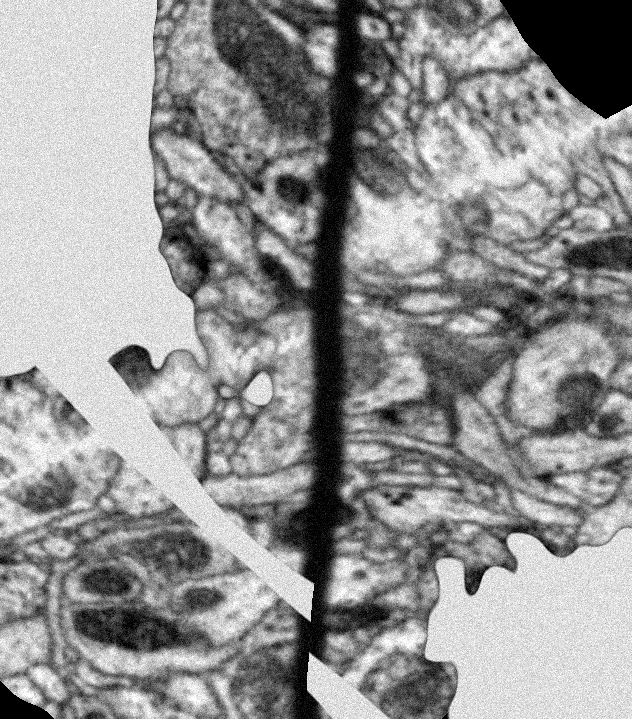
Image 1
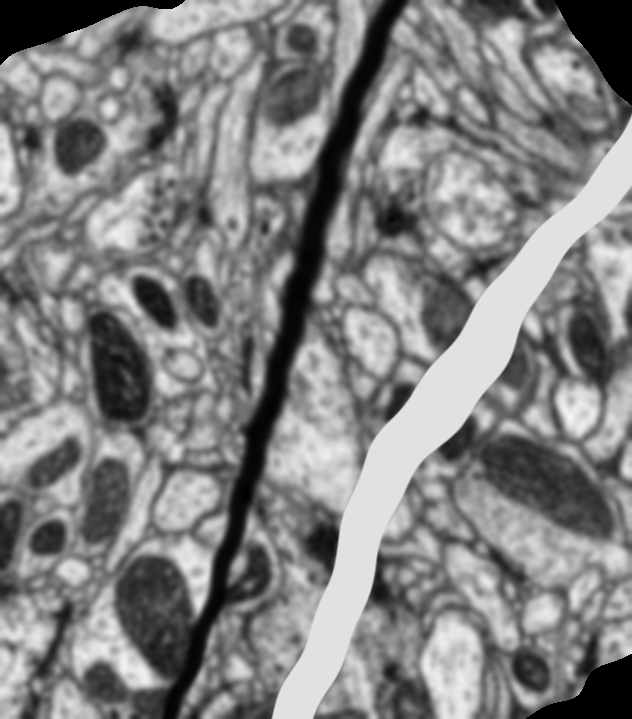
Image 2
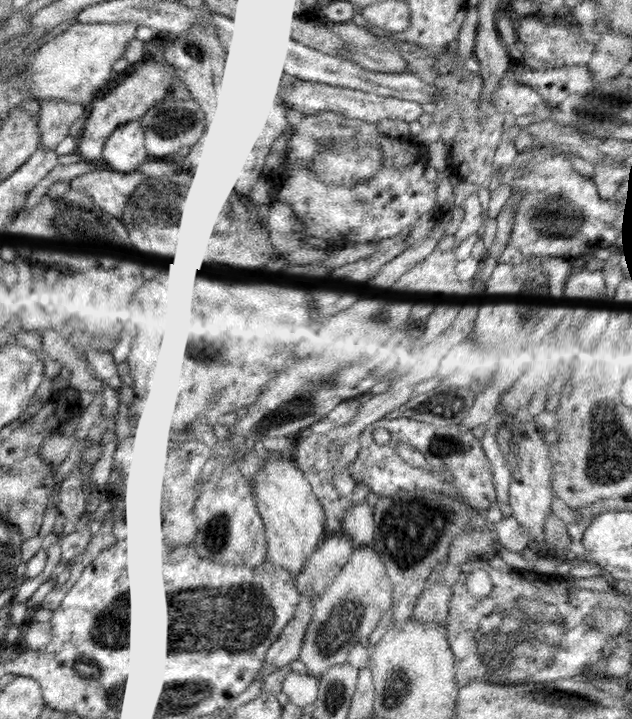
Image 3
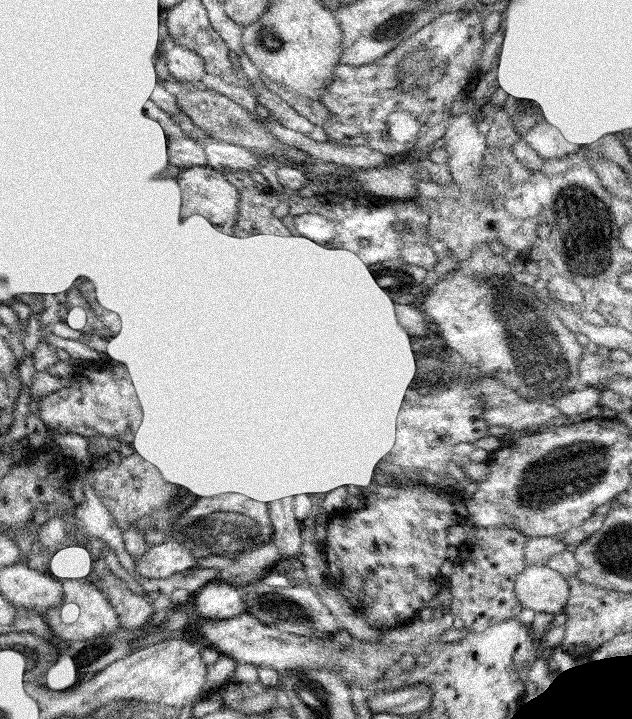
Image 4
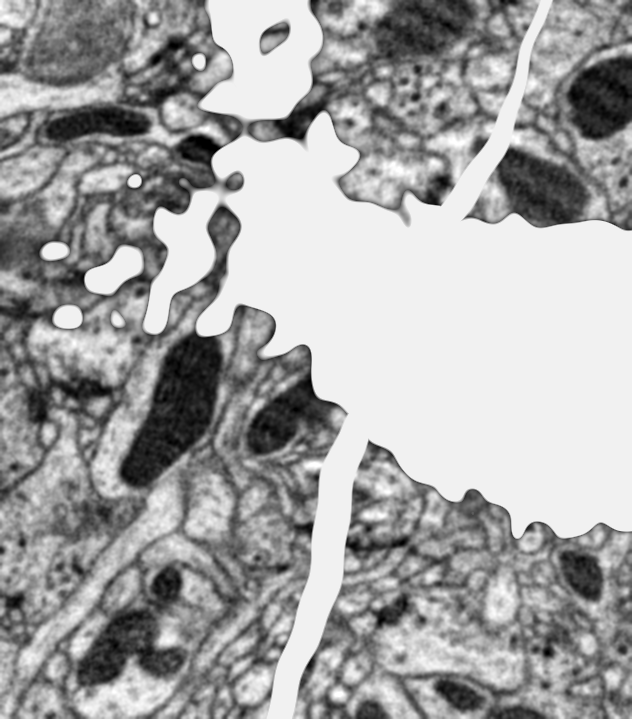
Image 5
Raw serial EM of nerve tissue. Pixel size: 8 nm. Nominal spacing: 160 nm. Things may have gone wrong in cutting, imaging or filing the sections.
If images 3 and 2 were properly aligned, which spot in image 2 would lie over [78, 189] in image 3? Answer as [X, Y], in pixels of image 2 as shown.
[584, 465]

